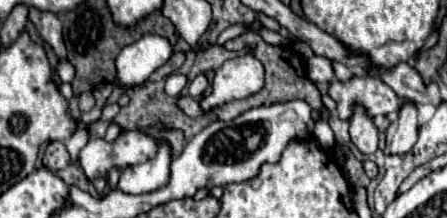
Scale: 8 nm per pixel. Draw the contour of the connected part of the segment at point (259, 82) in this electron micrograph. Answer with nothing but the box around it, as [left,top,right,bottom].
[202,53,264,110]

